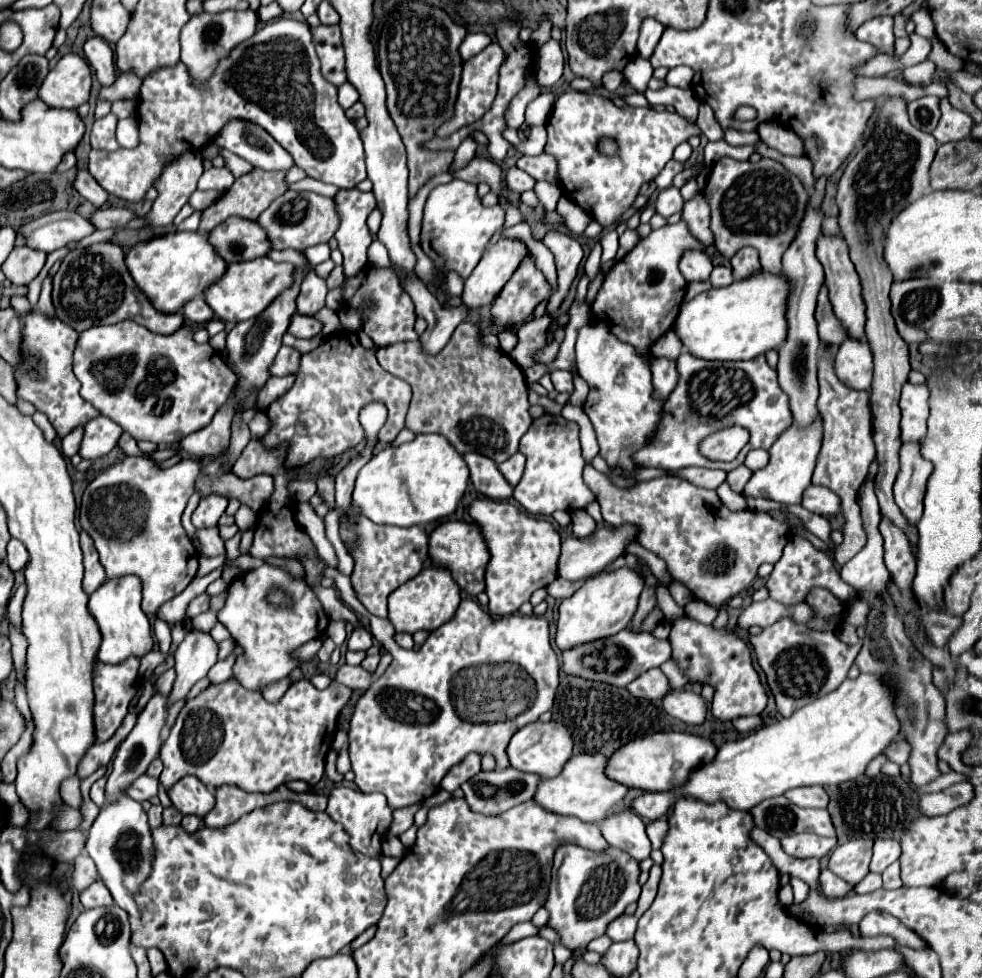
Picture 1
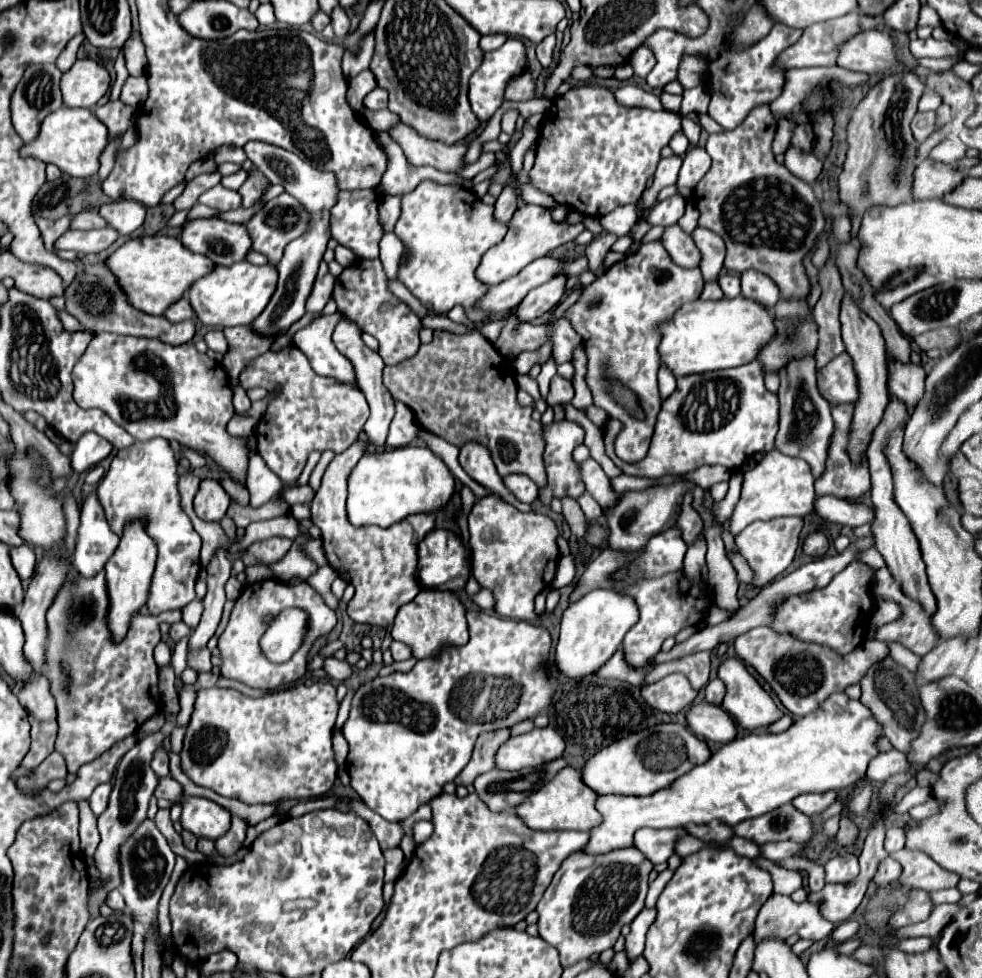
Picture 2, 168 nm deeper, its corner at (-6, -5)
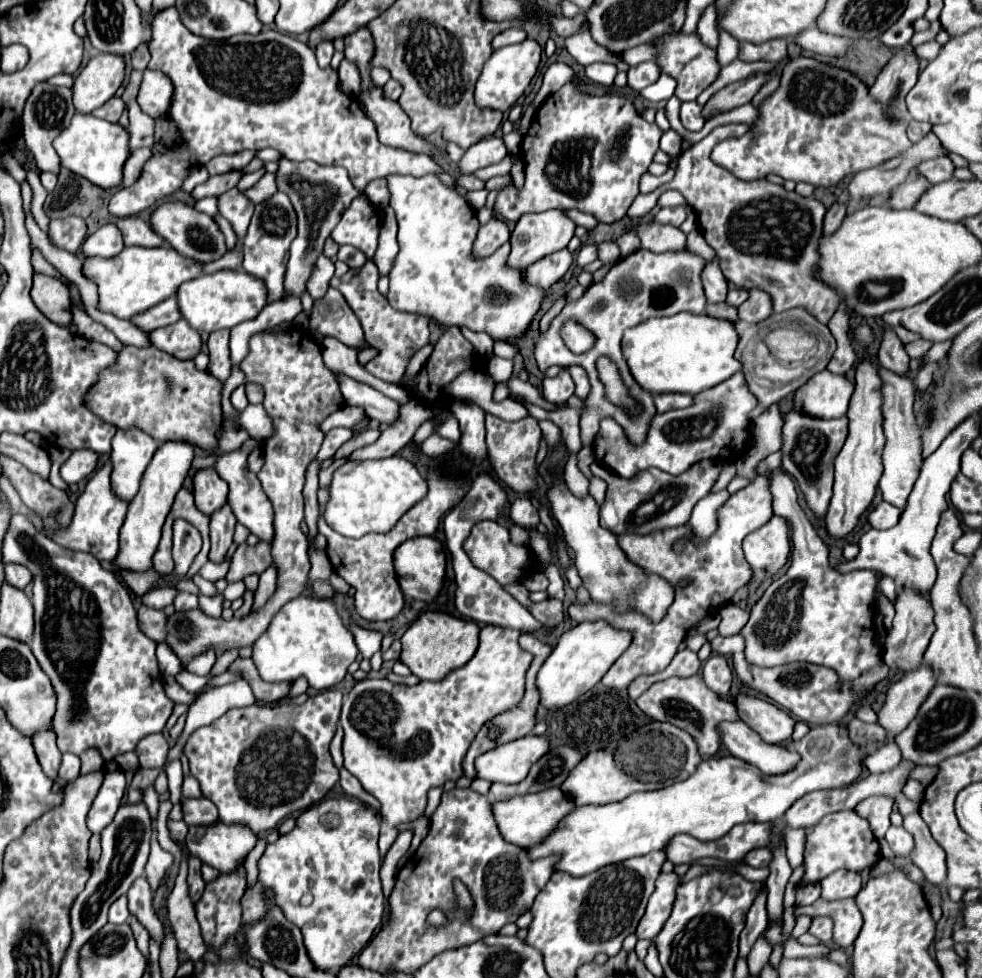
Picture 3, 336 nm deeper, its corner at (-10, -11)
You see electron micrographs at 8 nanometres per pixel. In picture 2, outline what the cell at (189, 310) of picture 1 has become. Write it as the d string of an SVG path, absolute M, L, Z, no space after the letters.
M182 296L174 304L168 306L168 310L164 312L164 318L168 318L170 322L182 322L182 320L194 318L194 312L190 310L190 302Z

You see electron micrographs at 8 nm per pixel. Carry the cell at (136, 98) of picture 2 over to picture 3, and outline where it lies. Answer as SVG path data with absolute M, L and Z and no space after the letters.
M146 70L140 92L138 92L138 104L142 112L146 112L152 118L160 118L168 112L172 100L172 82L168 76L162 76L162 72Z

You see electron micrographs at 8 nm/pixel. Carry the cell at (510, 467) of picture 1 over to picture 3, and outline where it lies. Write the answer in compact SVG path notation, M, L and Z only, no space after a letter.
M516 498L512 502L512 518L524 526L536 526L540 522L538 512L528 498Z

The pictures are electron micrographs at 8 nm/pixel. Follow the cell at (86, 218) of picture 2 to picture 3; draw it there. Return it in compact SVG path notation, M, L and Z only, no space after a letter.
M78 216L50 222L50 238L54 240L56 246L60 246L68 252L76 252L80 248L80 244L84 242L86 234L88 234L88 226Z

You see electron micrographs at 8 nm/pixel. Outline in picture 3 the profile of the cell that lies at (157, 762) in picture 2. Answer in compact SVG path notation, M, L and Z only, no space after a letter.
M150 734L138 742L138 758L142 768L164 768L168 762L168 742L162 734Z

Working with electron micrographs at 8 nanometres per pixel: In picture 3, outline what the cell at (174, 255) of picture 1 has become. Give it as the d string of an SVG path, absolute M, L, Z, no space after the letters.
M130 246L112 258L84 260L84 274L98 284L100 310L112 312L118 318L128 318L128 320L136 314L154 308L154 304L160 304L162 300L174 296L180 284L198 278L202 272L204 272L202 264L178 254L172 246L162 246L162 248Z

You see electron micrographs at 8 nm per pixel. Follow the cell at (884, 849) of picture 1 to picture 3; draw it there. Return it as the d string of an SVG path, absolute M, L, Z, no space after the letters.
M890 826L886 832L886 840L890 844L890 848L898 854L908 854L914 848L914 838L910 832L906 832L902 826Z

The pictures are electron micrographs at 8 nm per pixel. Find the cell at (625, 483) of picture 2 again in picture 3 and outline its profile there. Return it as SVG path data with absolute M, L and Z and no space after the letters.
M600 478L590 480L590 496L592 496L598 504L602 504L602 500L604 500L604 496L606 496L606 482L600 480Z

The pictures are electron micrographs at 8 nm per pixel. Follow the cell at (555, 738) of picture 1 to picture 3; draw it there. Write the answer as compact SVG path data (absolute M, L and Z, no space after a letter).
M524 736L502 744L476 758L478 778L488 782L518 784L546 752L550 752L548 736Z

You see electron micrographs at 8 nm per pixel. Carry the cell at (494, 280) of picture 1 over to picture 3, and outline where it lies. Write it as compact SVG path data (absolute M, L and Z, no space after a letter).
M546 210L546 212L538 212L538 214L534 212L534 214L522 216L516 222L512 236L510 236L512 252L508 256L508 266L524 270L524 268L528 268L528 264L534 264L534 260L542 260L542 256L554 254L554 252L566 248L574 236L574 228L576 228L576 224L568 216L564 216L562 210Z

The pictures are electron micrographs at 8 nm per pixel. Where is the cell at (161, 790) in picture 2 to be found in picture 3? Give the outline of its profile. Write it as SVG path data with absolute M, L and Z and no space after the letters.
M182 796L180 804L182 804L182 812L184 812L184 822L188 826L194 826L194 824L206 826L218 818L218 810L208 798L186 798L186 796Z

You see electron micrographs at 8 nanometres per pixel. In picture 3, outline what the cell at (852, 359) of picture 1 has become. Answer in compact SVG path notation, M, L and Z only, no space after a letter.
M822 370L796 390L794 406L818 418L842 418L852 392L854 384L846 376L834 376L832 372Z

